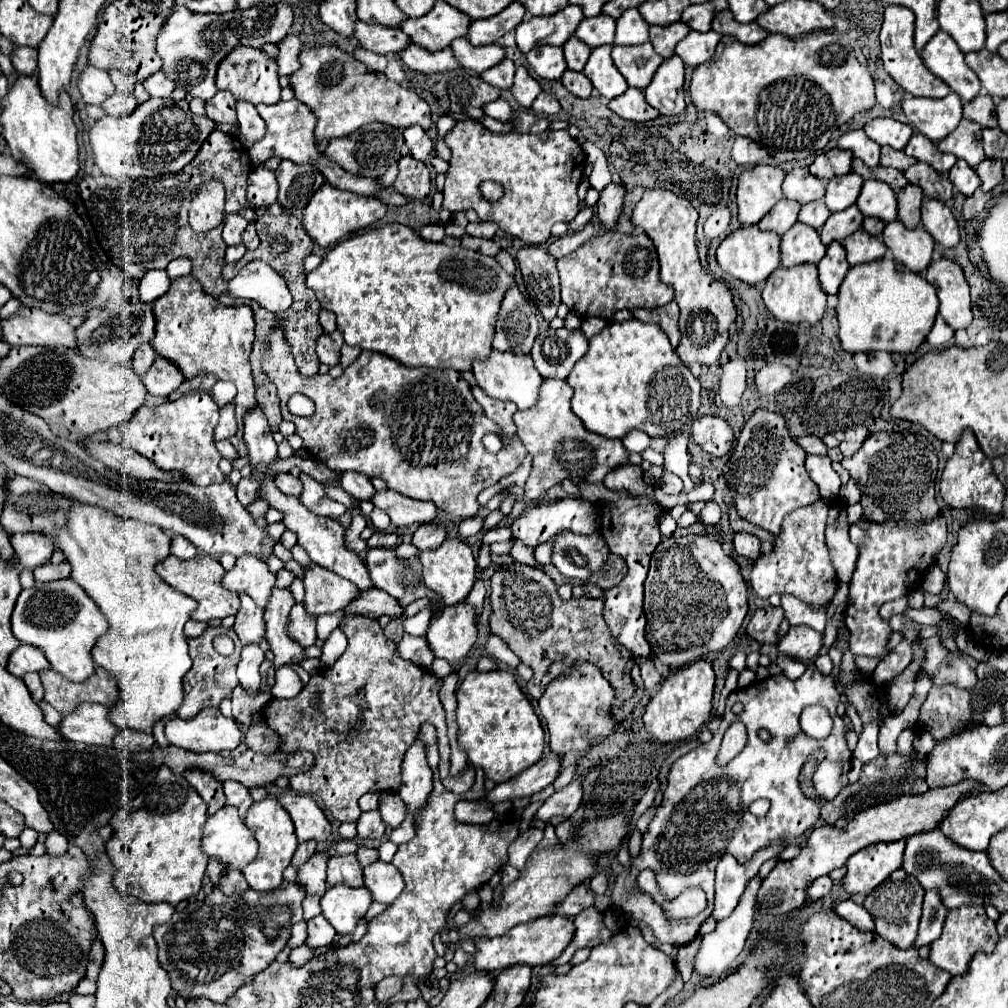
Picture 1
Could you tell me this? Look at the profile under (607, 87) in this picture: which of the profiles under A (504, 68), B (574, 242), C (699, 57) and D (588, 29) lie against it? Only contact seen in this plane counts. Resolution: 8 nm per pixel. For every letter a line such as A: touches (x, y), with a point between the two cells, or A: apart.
A: apart
B: apart
C: apart
D: touches (602, 44)

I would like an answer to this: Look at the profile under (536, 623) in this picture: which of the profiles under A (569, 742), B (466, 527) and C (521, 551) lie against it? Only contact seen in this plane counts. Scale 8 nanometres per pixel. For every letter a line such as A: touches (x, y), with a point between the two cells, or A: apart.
A: touches (572, 671)
B: apart
C: touches (528, 564)

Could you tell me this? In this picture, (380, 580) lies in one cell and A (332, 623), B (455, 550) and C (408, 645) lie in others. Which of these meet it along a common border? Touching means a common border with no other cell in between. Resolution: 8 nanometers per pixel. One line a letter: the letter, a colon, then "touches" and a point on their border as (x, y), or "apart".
A: apart
B: touches (422, 573)
C: apart

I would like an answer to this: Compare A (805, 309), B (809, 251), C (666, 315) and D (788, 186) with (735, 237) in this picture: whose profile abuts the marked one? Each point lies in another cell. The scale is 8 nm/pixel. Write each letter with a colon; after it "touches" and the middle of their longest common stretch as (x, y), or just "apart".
A: touches (771, 273)
B: touches (780, 250)
C: apart
D: apart

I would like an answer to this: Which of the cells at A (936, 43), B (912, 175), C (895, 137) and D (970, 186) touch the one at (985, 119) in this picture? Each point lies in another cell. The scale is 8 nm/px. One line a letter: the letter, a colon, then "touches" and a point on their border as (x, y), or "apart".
A: touches (972, 98)
B: apart
C: apart
D: apart

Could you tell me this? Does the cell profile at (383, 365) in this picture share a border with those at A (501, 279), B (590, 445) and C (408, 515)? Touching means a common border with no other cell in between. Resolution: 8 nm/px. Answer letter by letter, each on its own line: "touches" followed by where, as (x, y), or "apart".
A: touches (410, 366)
B: touches (522, 443)
C: touches (413, 498)

